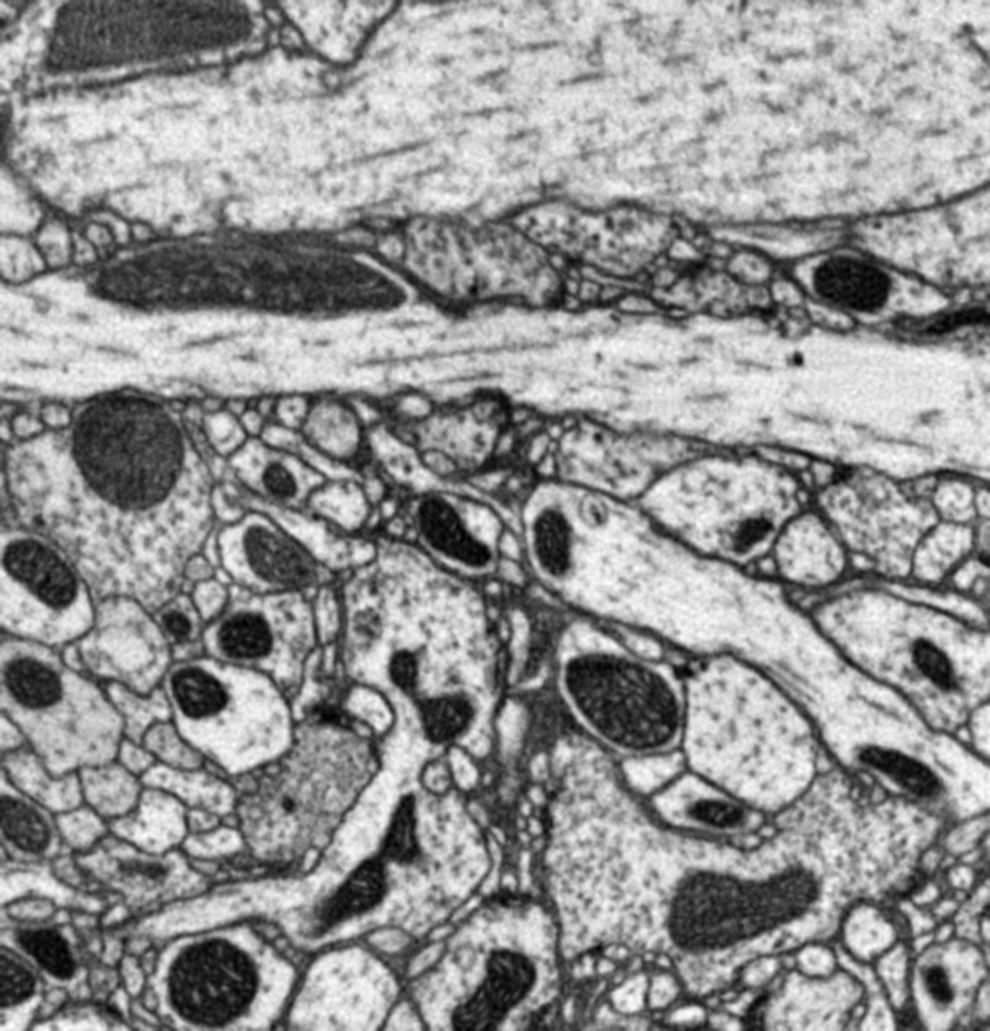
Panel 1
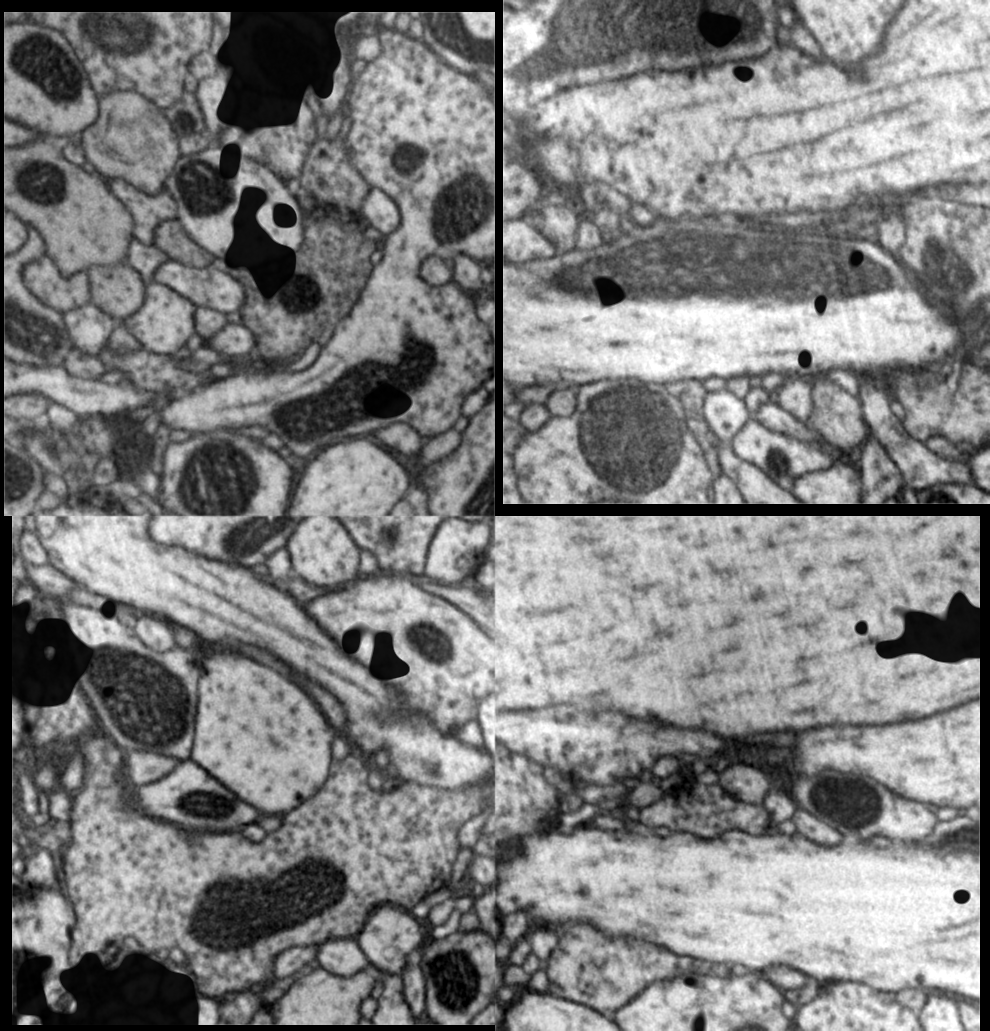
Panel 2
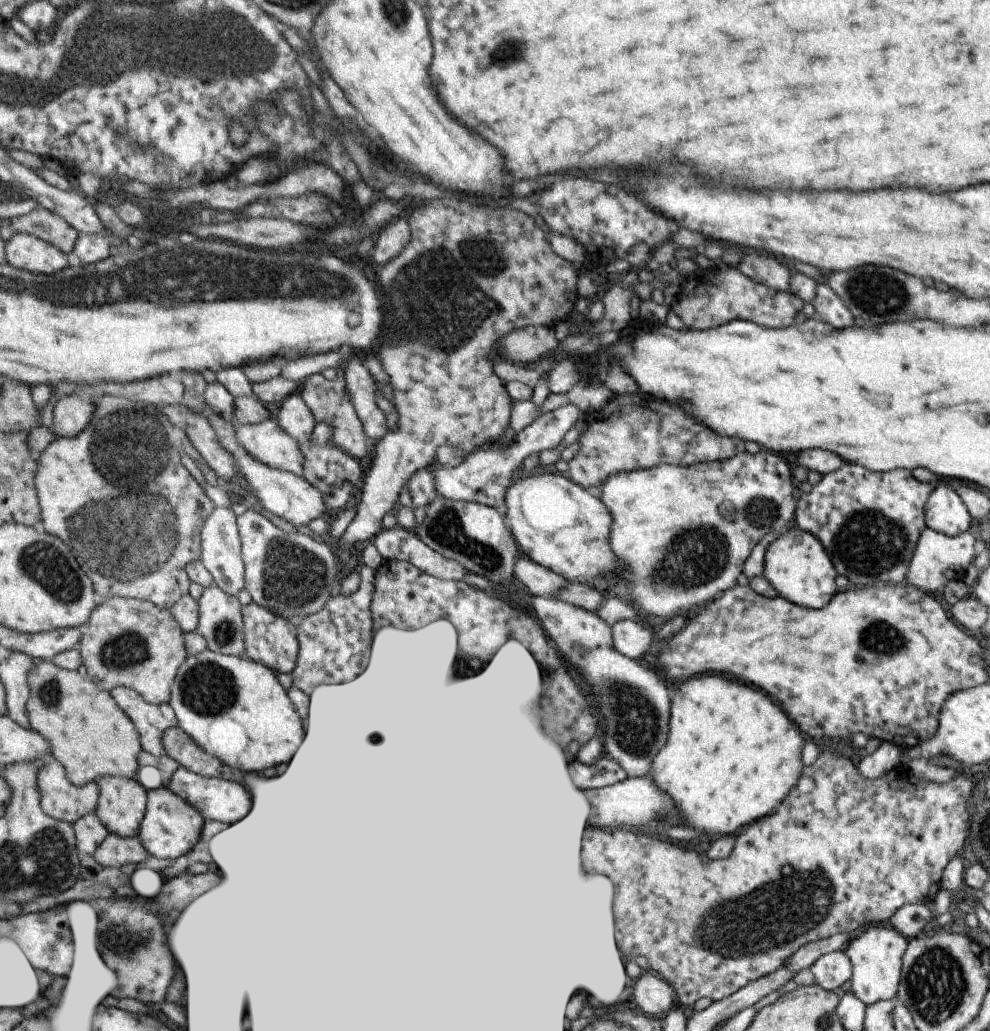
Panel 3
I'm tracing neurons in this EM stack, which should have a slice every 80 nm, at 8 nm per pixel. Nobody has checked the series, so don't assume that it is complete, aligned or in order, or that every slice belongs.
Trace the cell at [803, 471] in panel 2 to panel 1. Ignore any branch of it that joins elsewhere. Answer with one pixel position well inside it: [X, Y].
[281, 477]

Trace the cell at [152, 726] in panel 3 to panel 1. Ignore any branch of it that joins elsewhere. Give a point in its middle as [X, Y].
[143, 714]

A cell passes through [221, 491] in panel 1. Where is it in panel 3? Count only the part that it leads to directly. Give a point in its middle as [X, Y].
[222, 551]

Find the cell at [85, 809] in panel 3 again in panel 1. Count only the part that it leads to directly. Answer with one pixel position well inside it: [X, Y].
[61, 796]

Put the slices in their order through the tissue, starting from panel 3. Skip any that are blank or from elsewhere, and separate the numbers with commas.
3, 2, 1

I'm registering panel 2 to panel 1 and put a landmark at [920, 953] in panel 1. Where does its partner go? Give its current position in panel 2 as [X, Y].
[436, 947]

